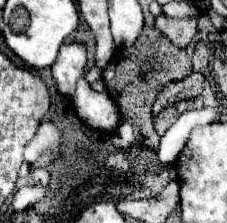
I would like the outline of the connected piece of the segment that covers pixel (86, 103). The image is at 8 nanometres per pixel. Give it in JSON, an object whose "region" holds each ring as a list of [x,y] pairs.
{"region":[[[84,79],[80,81],[72,103],[76,107],[78,117],[86,121],[92,129],[112,133],[112,129],[116,129],[116,125],[120,123],[120,113],[110,95],[92,91],[92,87]]]}

